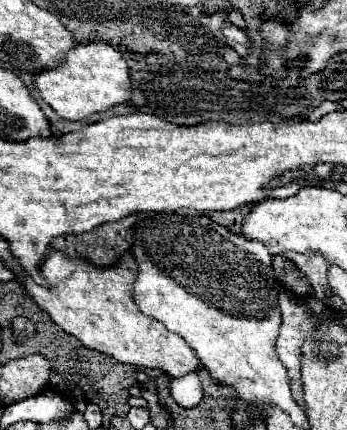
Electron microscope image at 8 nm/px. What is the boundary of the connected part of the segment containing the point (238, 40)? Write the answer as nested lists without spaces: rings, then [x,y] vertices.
[[[226,23],[226,27],[224,27],[224,37],[228,39],[228,45],[238,51],[240,57],[246,57],[246,55],[248,55],[250,39],[246,37],[246,33],[244,33],[242,29],[238,29],[238,27],[232,25],[232,23]]]

